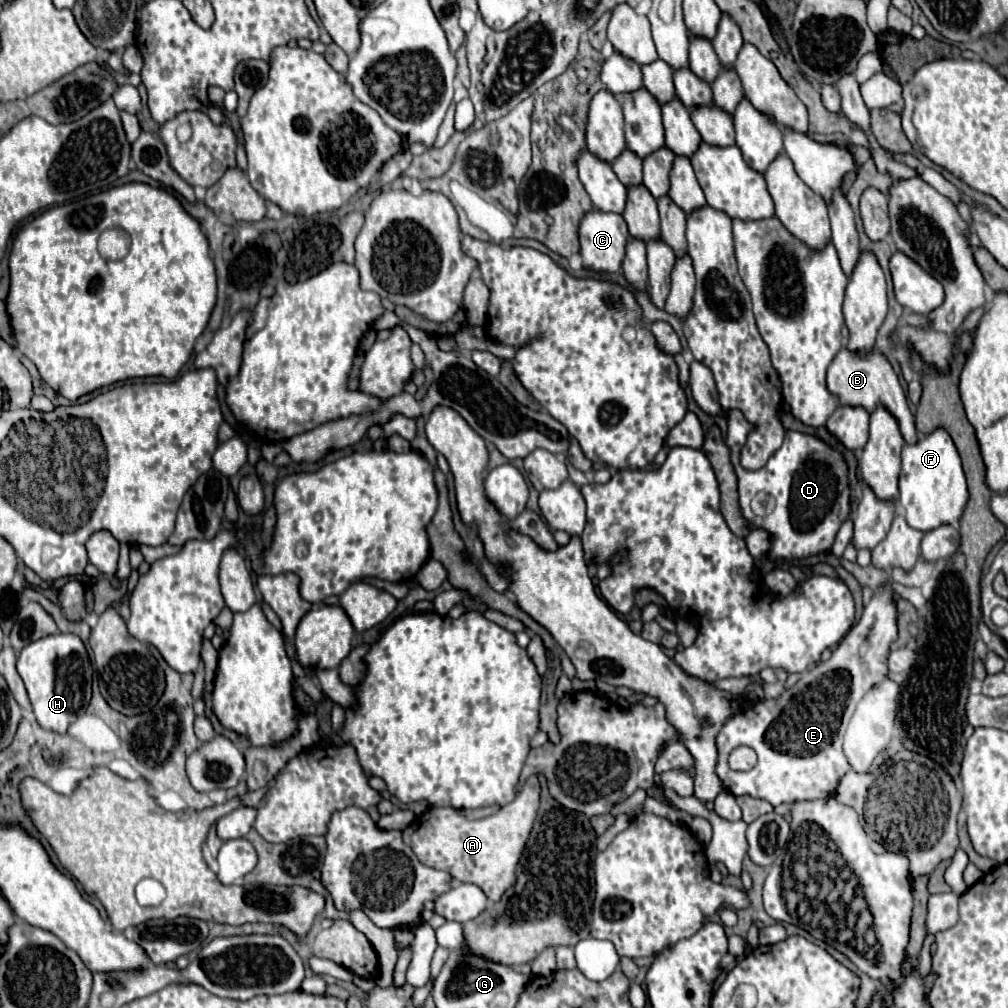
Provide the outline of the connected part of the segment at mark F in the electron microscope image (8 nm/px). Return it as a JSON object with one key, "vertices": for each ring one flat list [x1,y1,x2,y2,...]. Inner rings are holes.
{"vertices":[[944,428,918,436,918,442,902,448,900,496,898,504,904,508,906,522,922,532,934,530,942,524,956,524,968,502,966,478,960,464,958,450]]}

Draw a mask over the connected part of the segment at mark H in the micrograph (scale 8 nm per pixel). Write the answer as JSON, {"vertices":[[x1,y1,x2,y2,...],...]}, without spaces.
{"vertices":[[62,632,44,636,22,648,16,668,28,690,38,724,46,730,66,734,66,728,78,718,78,712,84,706,84,698,92,696,92,664,82,640,76,634]]}

